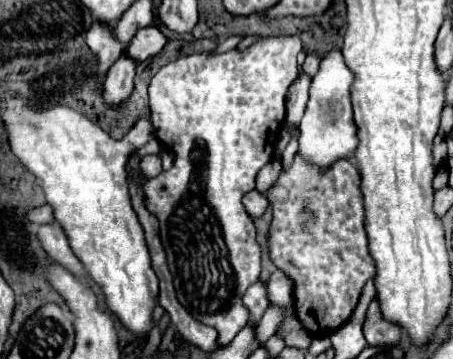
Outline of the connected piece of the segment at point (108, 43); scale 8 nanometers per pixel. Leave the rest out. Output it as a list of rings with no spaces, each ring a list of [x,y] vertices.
[[[92,23],[92,27],[84,35],[88,47],[98,55],[98,73],[106,75],[108,67],[122,55],[124,45],[112,39],[112,27],[104,27],[102,23]]]

